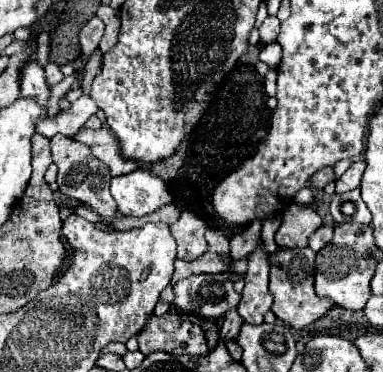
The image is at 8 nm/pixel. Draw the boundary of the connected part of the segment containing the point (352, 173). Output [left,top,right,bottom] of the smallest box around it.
[335,160,365,194]

